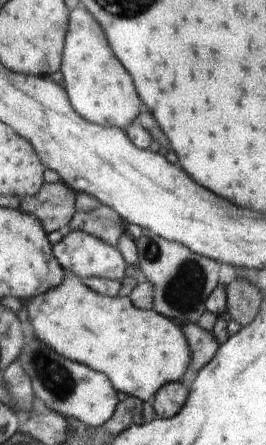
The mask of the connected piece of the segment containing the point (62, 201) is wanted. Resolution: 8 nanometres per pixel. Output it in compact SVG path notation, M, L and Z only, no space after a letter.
M62 181L44 183L36 196L21 198L19 209L35 216L42 223L44 232L66 231L74 216L77 192Z

